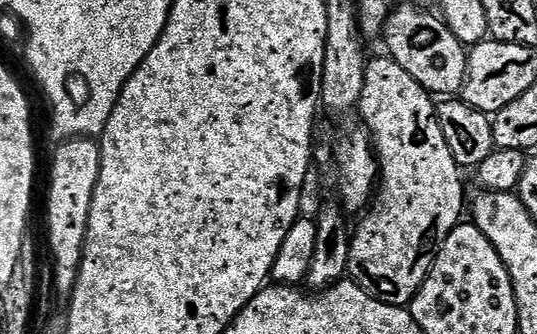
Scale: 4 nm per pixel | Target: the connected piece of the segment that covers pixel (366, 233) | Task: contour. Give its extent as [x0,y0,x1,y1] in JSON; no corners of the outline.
[348,55,463,306]

